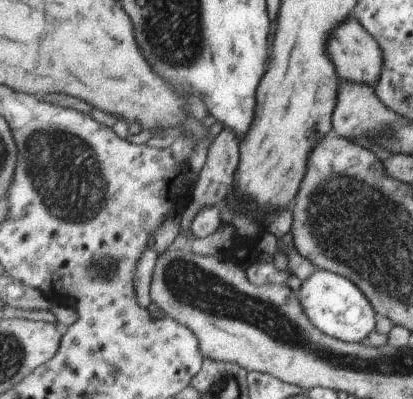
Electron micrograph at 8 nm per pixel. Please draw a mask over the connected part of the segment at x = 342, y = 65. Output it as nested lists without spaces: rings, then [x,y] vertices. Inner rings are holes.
[[[354,18],[346,20],[346,24],[334,32],[326,52],[334,56],[334,68],[342,72],[342,80],[370,84],[380,78],[382,52],[373,36]]]

